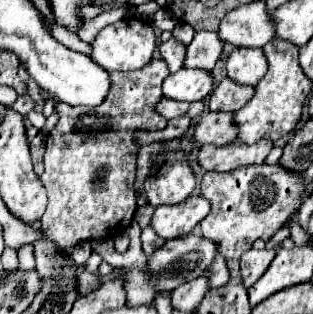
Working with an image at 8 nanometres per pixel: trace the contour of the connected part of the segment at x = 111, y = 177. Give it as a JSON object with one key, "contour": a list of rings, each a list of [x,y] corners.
{"contour":[[[151,60],[147,66],[135,72],[111,72],[111,90],[105,102],[95,108],[69,106],[63,102],[55,104],[59,122],[47,136],[45,172],[41,180],[47,188],[49,206],[41,218],[41,228],[57,248],[71,248],[83,240],[113,238],[117,232],[125,232],[131,226],[131,220],[137,210],[133,182],[135,182],[135,162],[139,152],[139,144],[133,132],[163,130],[167,126],[167,120],[155,112],[155,104],[163,98],[161,84],[167,74],[169,70],[163,60]]]}

